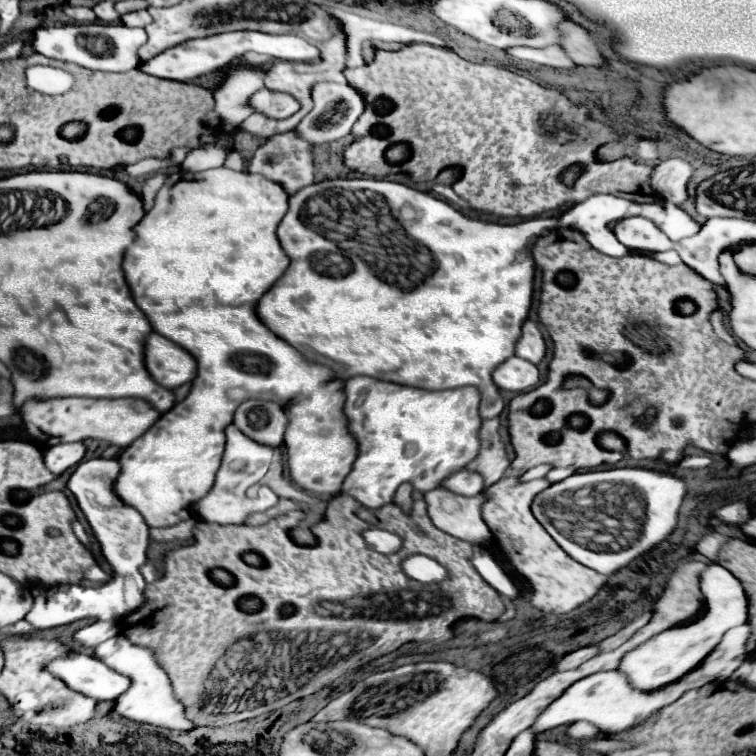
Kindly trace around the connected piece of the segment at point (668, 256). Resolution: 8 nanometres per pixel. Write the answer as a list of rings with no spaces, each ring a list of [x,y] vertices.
[[[666,250],[666,252],[656,252],[656,254],[652,254],[652,258],[656,258],[658,262],[664,262],[664,264],[670,264],[670,266],[672,266],[672,264],[680,264],[680,262],[682,262],[676,250]]]

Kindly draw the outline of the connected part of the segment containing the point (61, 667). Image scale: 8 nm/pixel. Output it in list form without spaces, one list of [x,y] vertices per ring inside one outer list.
[[[70,652],[66,656],[58,656],[44,664],[46,672],[58,676],[70,690],[90,696],[94,700],[116,700],[122,692],[128,690],[130,680],[120,676],[98,658]]]

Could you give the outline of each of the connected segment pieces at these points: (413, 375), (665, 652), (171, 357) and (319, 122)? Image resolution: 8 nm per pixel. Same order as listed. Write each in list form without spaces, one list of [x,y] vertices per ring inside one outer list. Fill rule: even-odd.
[[[336,178],[336,180],[322,180],[314,182],[302,190],[298,190],[294,196],[290,196],[290,206],[282,222],[278,224],[276,236],[280,240],[282,250],[290,258],[290,266],[286,272],[274,282],[274,286],[258,300],[256,314],[262,320],[266,328],[270,328],[278,338],[286,340],[292,348],[302,352],[308,360],[310,354],[314,354],[312,360],[318,364],[328,366],[336,378],[348,380],[358,374],[374,376],[378,380],[390,380],[396,384],[406,384],[414,388],[424,390],[446,390],[446,388],[460,388],[460,386],[476,386],[482,392],[482,412],[480,418],[488,420],[502,412],[504,402],[500,398],[498,386],[492,382],[492,370],[500,366],[504,360],[514,356],[516,340],[520,338],[520,328],[528,316],[530,302],[532,302],[532,280],[534,280],[534,262],[530,256],[530,246],[536,238],[544,236],[548,230],[554,230],[558,224],[558,218],[534,218],[520,224],[492,224],[482,220],[472,220],[454,210],[448,202],[438,200],[426,192],[418,192],[410,186],[404,186],[400,182],[390,180],[374,180],[374,178],[362,178],[362,180],[348,180],[348,178]],[[310,200],[310,226],[302,222],[302,210],[304,204]]]
[[[708,564],[700,572],[698,586],[706,598],[704,614],[698,620],[660,632],[658,636],[652,636],[652,640],[642,642],[640,646],[624,654],[624,658],[620,660],[620,670],[628,674],[628,680],[634,688],[658,690],[682,678],[686,672],[694,670],[714,650],[714,646],[718,644],[718,640],[724,636],[726,630],[730,630],[732,626],[744,624],[748,620],[748,598],[740,582],[726,568],[718,564]]]
[[[152,332],[144,344],[144,360],[150,376],[168,390],[192,382],[196,376],[194,358],[184,348],[156,332]]]
[[[332,82],[316,84],[312,88],[312,100],[314,100],[314,108],[294,128],[298,138],[306,140],[312,146],[330,144],[330,142],[336,142],[336,140],[344,138],[346,134],[350,134],[352,124],[358,120],[358,116],[364,112],[364,106],[366,106],[366,102],[364,102],[360,92],[350,88],[348,84],[332,84]],[[338,104],[342,104],[342,108]]]

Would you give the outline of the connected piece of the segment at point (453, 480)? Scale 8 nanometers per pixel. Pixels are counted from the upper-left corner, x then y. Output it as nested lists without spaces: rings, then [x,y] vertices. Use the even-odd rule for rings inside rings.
[[[462,468],[462,472],[452,472],[446,480],[442,480],[438,488],[462,496],[476,496],[480,494],[480,476],[468,468]]]

